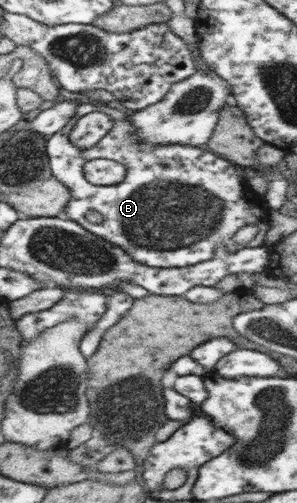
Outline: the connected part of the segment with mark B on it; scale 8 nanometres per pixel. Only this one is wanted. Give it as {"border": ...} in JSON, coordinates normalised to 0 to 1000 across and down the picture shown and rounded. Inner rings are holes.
{"border":[[[266,205],[253,227],[226,247],[155,276],[152,306],[178,354],[232,378],[232,400],[219,408],[209,429],[266,445],[303,465],[391,491],[407,491],[455,521],[515,533],[609,533],[717,513],[734,485],[747,485],[747,493],[774,503],[798,501],[822,489],[852,493],[886,489],[882,481],[902,457],[902,425],[912,417],[899,414],[882,390],[848,380],[828,370],[825,360],[811,358],[811,344],[798,330],[710,304],[690,292],[606,286],[519,288],[495,280],[471,282],[438,239],[421,237],[418,225],[387,215],[354,213],[354,207]],[[303,223],[357,227],[377,239],[377,249],[367,262],[306,294],[266,296],[232,282],[229,266],[259,237]],[[320,314],[380,318],[414,328],[424,340],[414,358],[367,372],[316,370],[286,360],[276,342],[279,326]],[[296,417],[320,417],[347,431],[340,445],[303,445],[286,437],[286,423]],[[832,447],[865,451],[859,471],[818,487],[785,483],[778,475],[785,467]]]}

